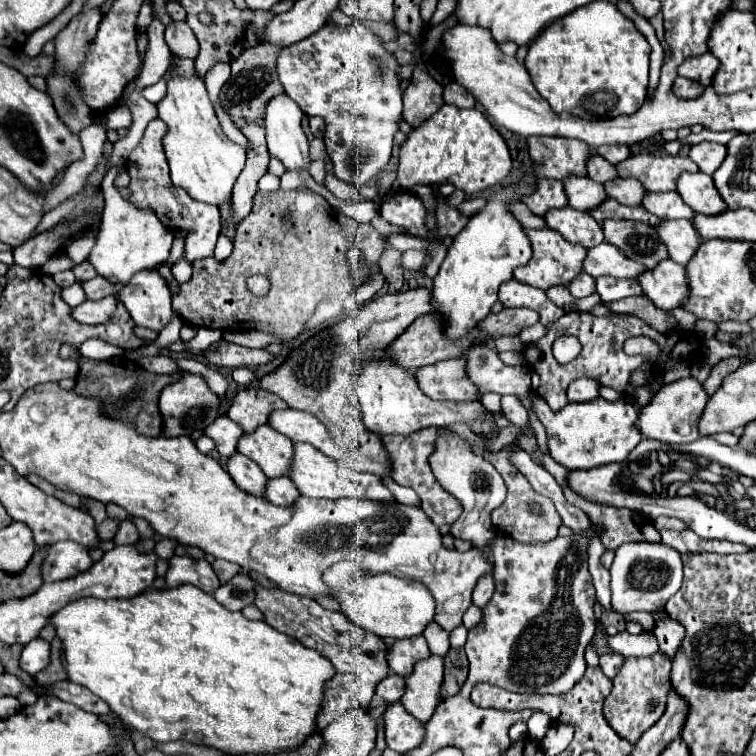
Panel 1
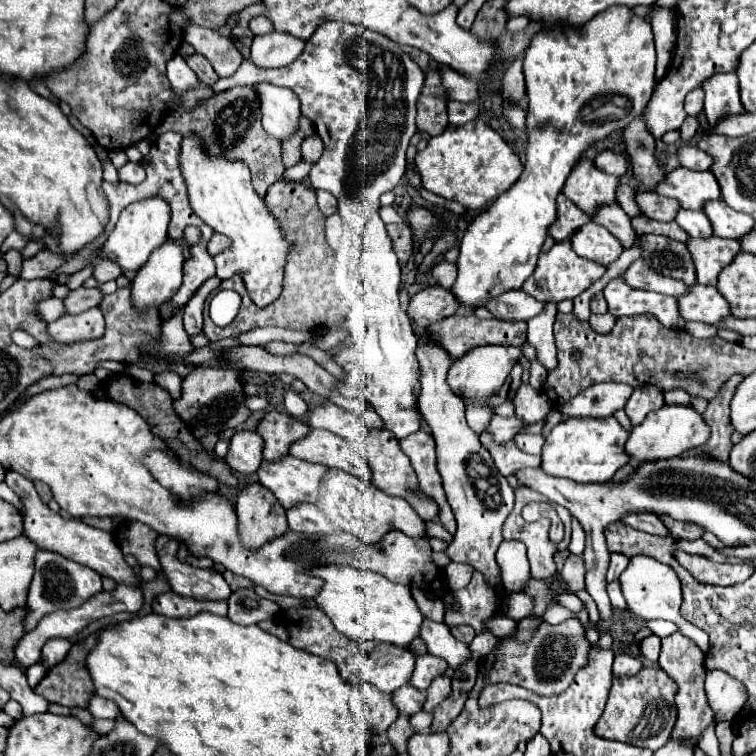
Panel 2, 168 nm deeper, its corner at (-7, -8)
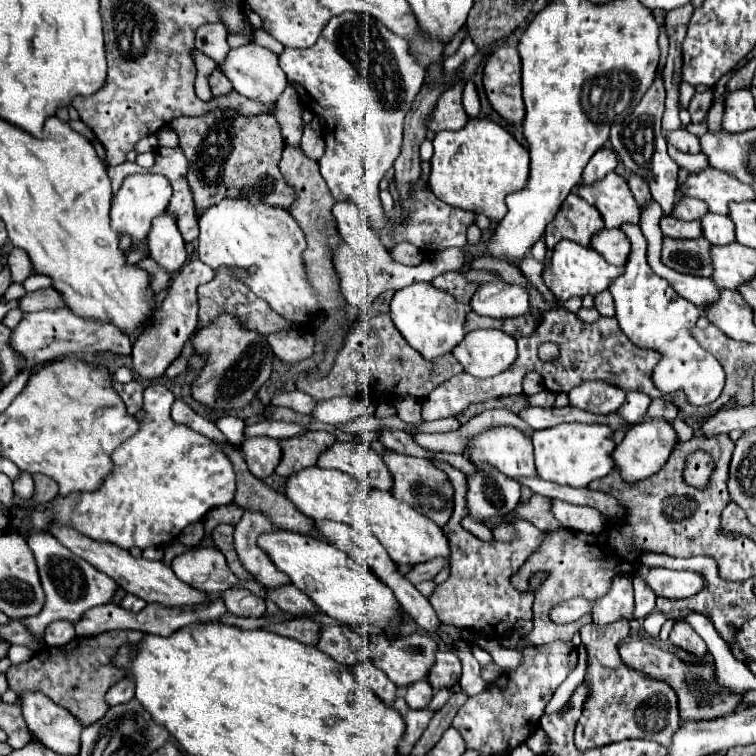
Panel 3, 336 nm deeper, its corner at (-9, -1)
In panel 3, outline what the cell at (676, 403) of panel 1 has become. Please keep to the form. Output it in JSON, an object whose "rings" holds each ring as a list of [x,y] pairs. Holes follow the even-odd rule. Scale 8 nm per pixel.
{"rings":[[[644,418],[642,422],[634,424],[624,440],[616,446],[616,450],[612,452],[616,466],[620,468],[620,474],[626,482],[638,482],[642,478],[648,478],[650,474],[658,472],[662,468],[662,464],[668,460],[670,452],[674,450],[674,444],[678,444],[678,434],[674,430],[674,424],[666,418]]]}

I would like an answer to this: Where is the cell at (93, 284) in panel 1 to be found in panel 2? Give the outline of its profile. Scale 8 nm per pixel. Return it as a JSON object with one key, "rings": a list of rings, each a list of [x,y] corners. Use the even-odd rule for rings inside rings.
{"rings":[[[78,287],[74,291],[70,291],[62,301],[64,301],[64,307],[70,315],[76,315],[76,313],[82,313],[82,311],[88,311],[92,307],[98,307],[100,301],[102,301],[102,291],[100,289],[86,289],[86,287]]]}

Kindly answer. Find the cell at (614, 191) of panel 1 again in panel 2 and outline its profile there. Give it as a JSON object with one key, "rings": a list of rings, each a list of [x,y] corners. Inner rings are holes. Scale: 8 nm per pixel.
{"rings":[[[636,191],[636,203],[644,215],[648,215],[650,219],[656,219],[656,221],[674,221],[678,211],[682,209],[676,199],[662,197],[658,193],[648,195],[644,191]]]}

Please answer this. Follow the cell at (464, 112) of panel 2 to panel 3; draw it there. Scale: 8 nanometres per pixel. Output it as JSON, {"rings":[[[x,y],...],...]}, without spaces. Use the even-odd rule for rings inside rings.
{"rings":[[[456,84],[438,98],[438,104],[432,114],[432,120],[428,122],[428,128],[432,128],[434,132],[458,130],[466,122],[468,122],[468,114],[462,106],[462,86]]]}

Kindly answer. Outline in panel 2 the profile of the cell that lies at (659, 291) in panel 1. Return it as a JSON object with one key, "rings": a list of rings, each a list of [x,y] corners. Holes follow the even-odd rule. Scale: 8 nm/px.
{"rings":[[[692,285],[692,295],[684,295],[680,301],[680,315],[686,321],[702,321],[710,325],[718,325],[722,319],[730,315],[730,303],[718,293],[716,287]]]}

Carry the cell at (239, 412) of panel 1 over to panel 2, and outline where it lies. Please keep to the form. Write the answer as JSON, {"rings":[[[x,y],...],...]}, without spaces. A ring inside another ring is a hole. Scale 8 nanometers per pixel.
{"rings":[[[270,411],[260,421],[258,433],[264,439],[264,459],[272,463],[272,461],[286,457],[290,445],[306,437],[310,433],[310,427],[306,423],[292,419],[286,413]]]}

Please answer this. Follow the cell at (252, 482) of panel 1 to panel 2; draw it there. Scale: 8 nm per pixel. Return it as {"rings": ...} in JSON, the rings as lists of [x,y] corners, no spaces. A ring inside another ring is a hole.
{"rings":[[[252,483],[240,493],[236,515],[238,537],[242,547],[248,551],[256,551],[288,531],[284,507],[280,507],[280,503],[276,503],[276,497],[258,483]]]}

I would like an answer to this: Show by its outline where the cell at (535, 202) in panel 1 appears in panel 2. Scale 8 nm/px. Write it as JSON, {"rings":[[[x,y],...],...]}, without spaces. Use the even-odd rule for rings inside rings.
{"rings":[[[558,195],[558,221],[550,227],[550,235],[554,241],[566,241],[590,221],[592,219],[588,219],[588,215],[584,215],[584,211],[580,211],[570,199]]]}

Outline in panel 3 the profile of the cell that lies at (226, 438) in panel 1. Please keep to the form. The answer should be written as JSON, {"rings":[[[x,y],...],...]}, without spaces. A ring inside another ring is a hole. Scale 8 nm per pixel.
{"rings":[[[250,436],[242,440],[240,450],[250,472],[258,478],[270,476],[280,460],[280,446],[274,438],[268,436]]]}

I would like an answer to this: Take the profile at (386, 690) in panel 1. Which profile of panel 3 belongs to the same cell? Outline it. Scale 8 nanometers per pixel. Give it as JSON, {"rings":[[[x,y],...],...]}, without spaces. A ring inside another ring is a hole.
{"rings":[[[418,680],[418,682],[414,682],[414,684],[410,684],[406,690],[406,702],[408,702],[408,706],[410,708],[426,708],[428,706],[428,702],[432,700],[432,696],[434,696],[434,690],[432,690],[432,686],[426,682],[426,680]]]}

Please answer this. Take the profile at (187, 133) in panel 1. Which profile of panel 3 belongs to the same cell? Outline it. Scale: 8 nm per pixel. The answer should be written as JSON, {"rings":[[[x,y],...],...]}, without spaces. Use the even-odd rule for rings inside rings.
{"rings":[[[246,196],[238,198],[222,198],[222,202],[210,206],[200,216],[200,238],[198,238],[198,256],[210,268],[228,266],[242,278],[252,292],[266,300],[272,310],[288,320],[298,320],[302,326],[318,312],[318,302],[314,300],[314,292],[306,282],[302,252],[306,250],[306,240],[296,224],[284,208],[274,208],[268,204],[252,204]],[[254,266],[256,272],[246,276],[244,270]]]}

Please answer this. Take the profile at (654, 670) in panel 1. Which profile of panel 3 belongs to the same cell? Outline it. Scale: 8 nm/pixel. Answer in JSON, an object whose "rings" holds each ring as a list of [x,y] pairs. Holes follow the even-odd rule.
{"rings":[[[626,620],[604,628],[596,624],[586,624],[580,628],[582,642],[586,644],[590,656],[586,680],[590,680],[592,696],[586,702],[576,726],[578,750],[606,746],[628,738],[644,738],[654,740],[662,746],[670,746],[670,738],[680,726],[678,696],[674,688],[670,688],[670,684],[662,680],[654,680],[652,676],[646,676],[644,672],[632,670],[630,666],[622,664],[617,647],[629,633],[630,624]]]}

